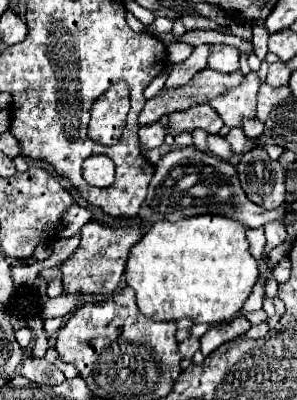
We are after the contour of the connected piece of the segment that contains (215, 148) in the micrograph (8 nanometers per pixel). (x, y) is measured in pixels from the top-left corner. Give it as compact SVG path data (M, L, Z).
M213 134L207 136L207 148L209 148L211 154L215 154L215 156L219 156L223 160L231 158L231 146L229 146L229 142L225 138L217 136L217 134L215 136Z

